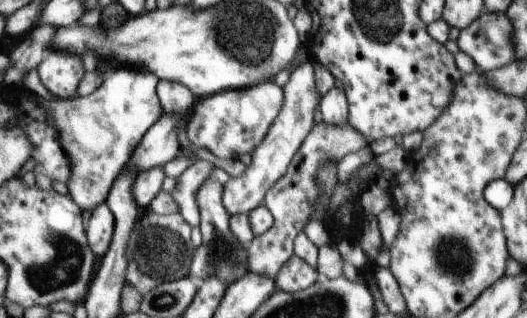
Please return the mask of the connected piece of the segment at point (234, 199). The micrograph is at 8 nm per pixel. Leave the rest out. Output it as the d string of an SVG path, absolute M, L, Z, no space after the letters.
M304 61L283 86L284 102L278 116L269 128L268 134L256 147L247 171L240 177L230 177L223 184L222 202L231 215L253 211L265 201L266 193L287 171L290 161L302 146L312 127L316 124L314 115L319 110L320 99L313 61Z

